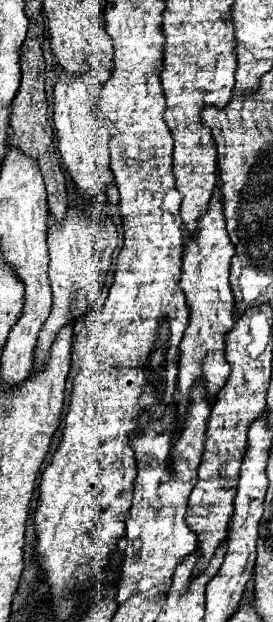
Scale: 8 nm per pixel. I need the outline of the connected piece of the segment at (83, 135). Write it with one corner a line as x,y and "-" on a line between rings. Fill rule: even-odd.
90,56
87,59
89,65
88,72
84,74
68,74
62,66
56,68
56,84
54,84
54,128
56,128
56,140
58,140
58,150
60,156
64,160
66,170
70,172
78,192
82,196
96,196
98,202
104,202
104,192
108,188
108,184
115,181
114,174
111,170
111,153
109,148
110,143
110,128
106,126
106,122
100,116
99,100
100,92
102,92
102,84
110,78
111,70
106,70
99,62
95,62
95,56

